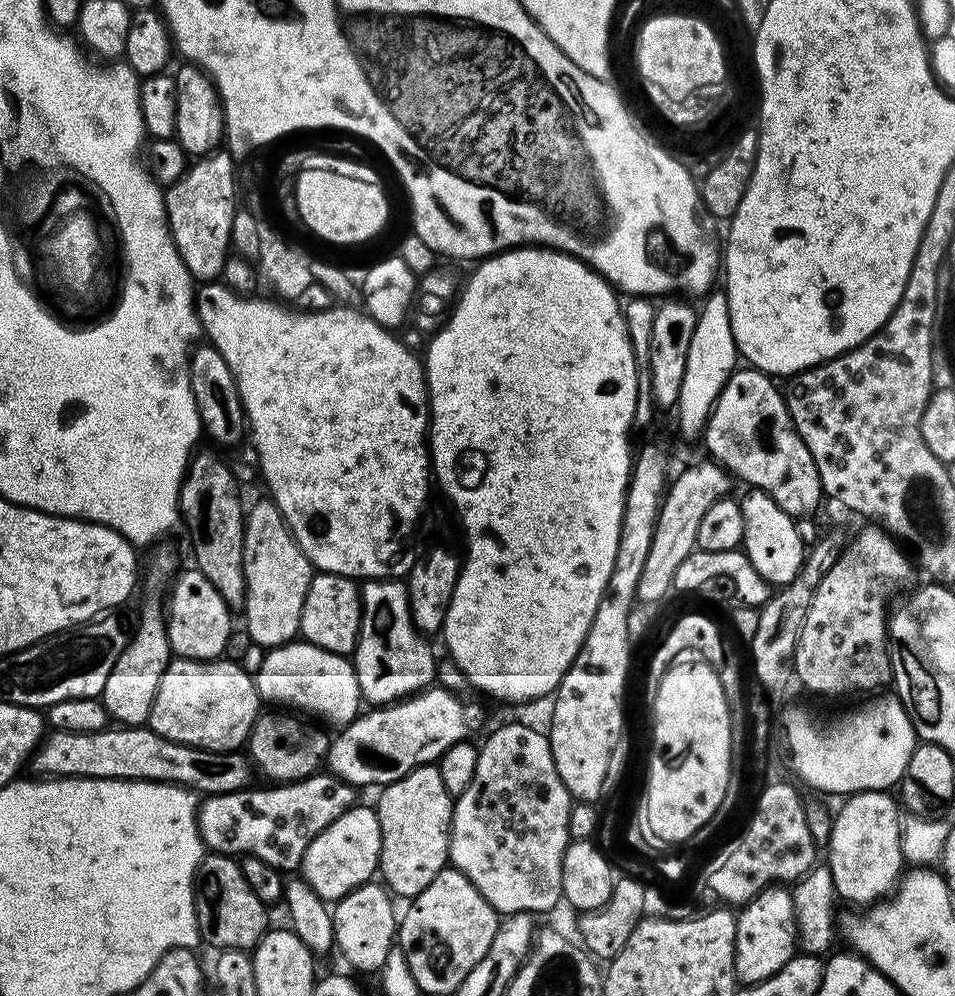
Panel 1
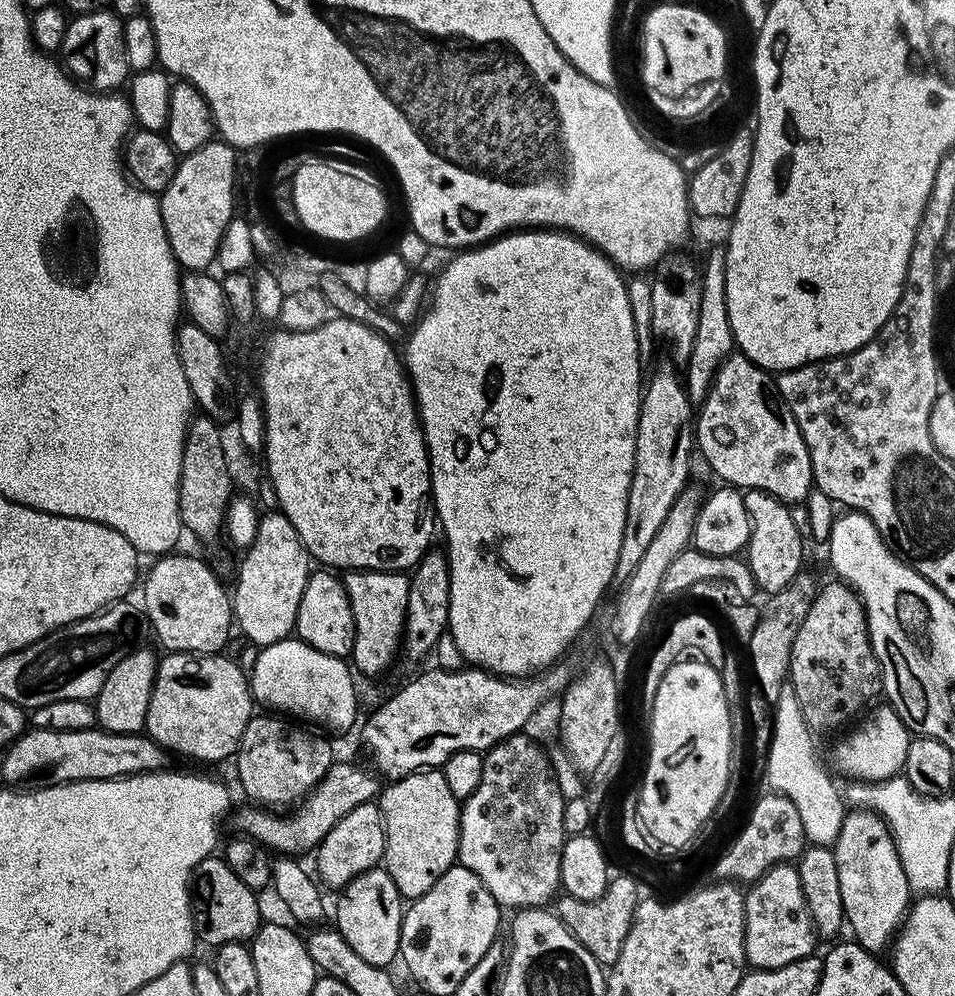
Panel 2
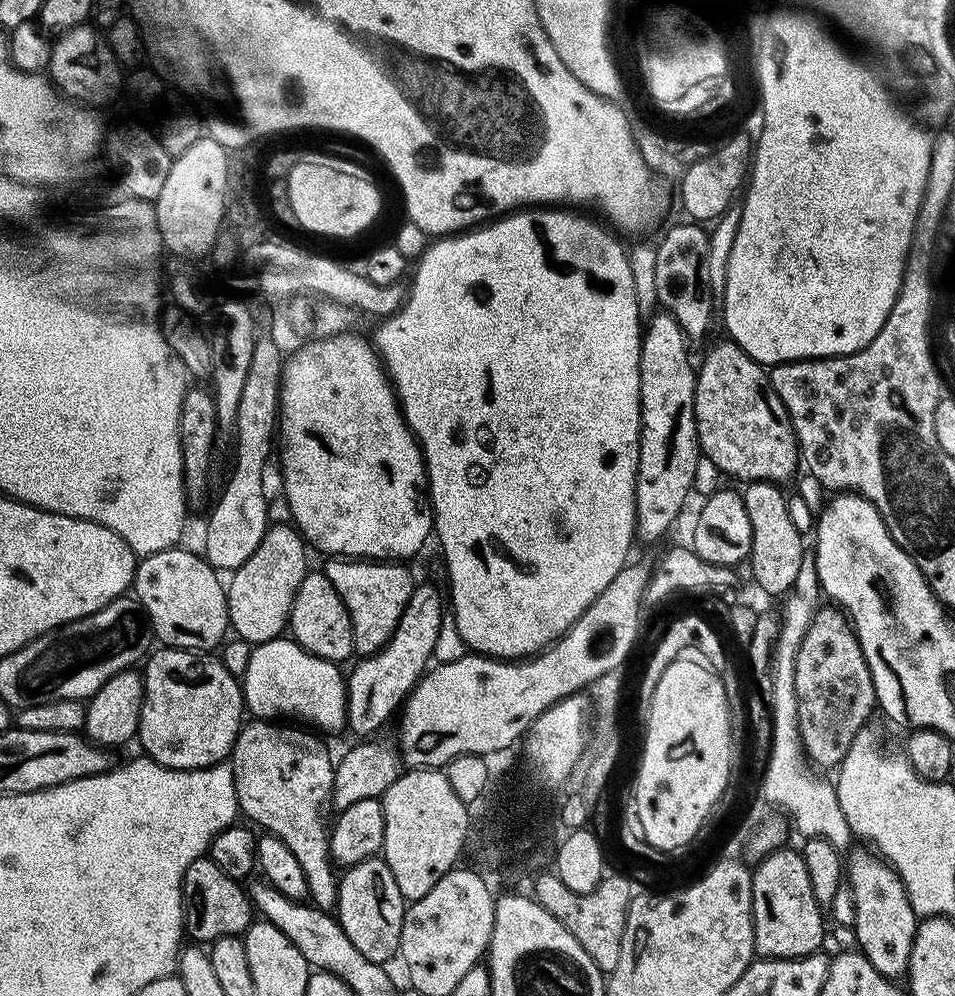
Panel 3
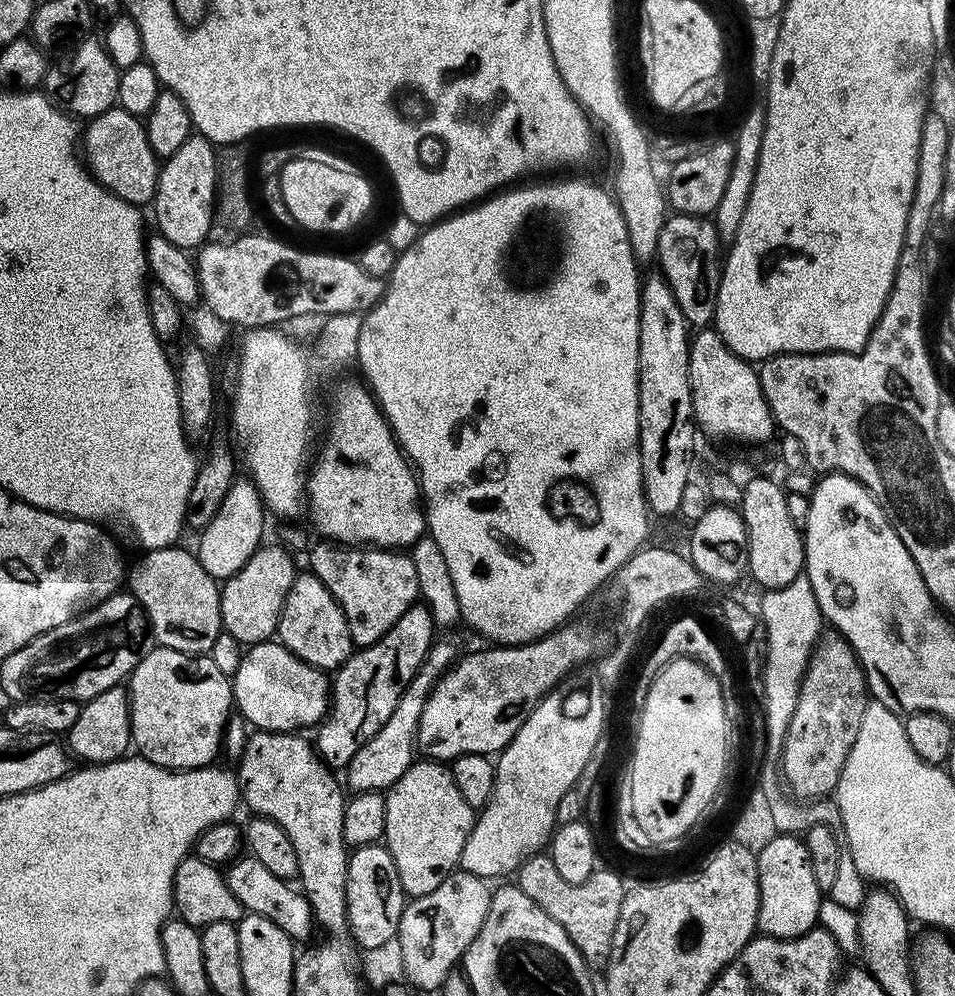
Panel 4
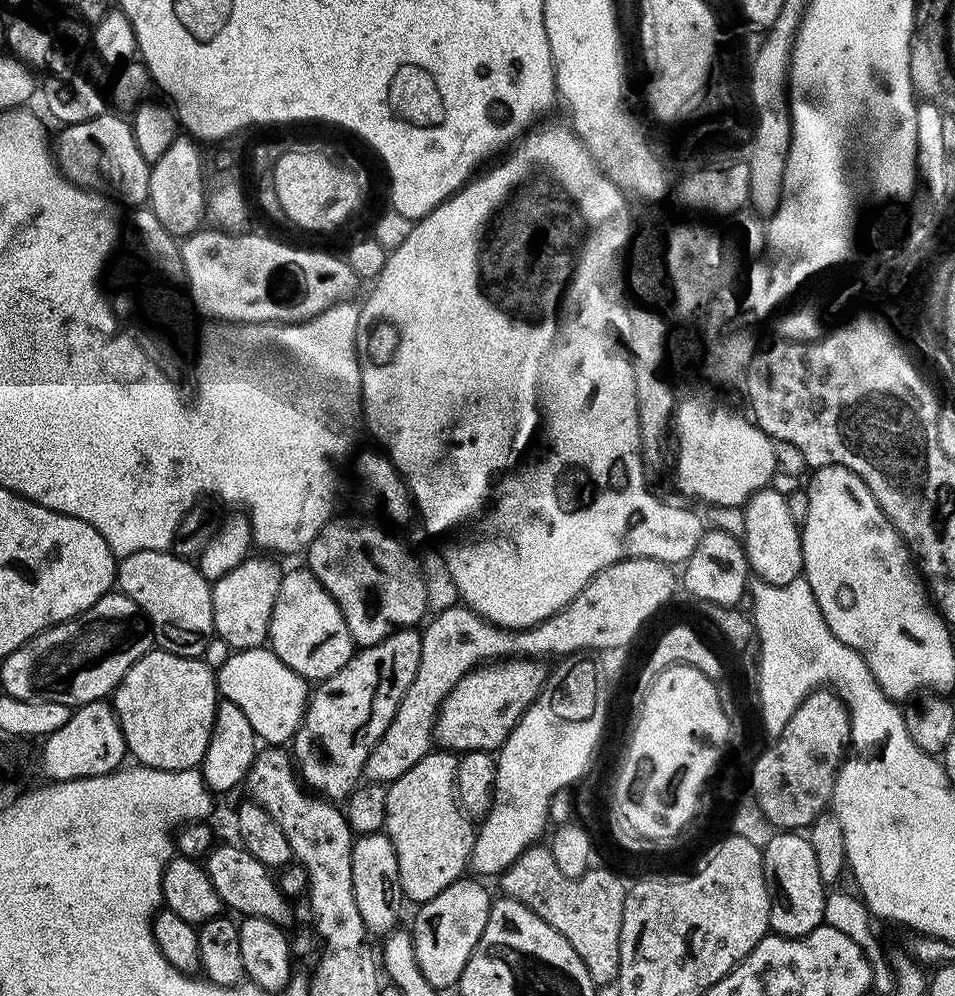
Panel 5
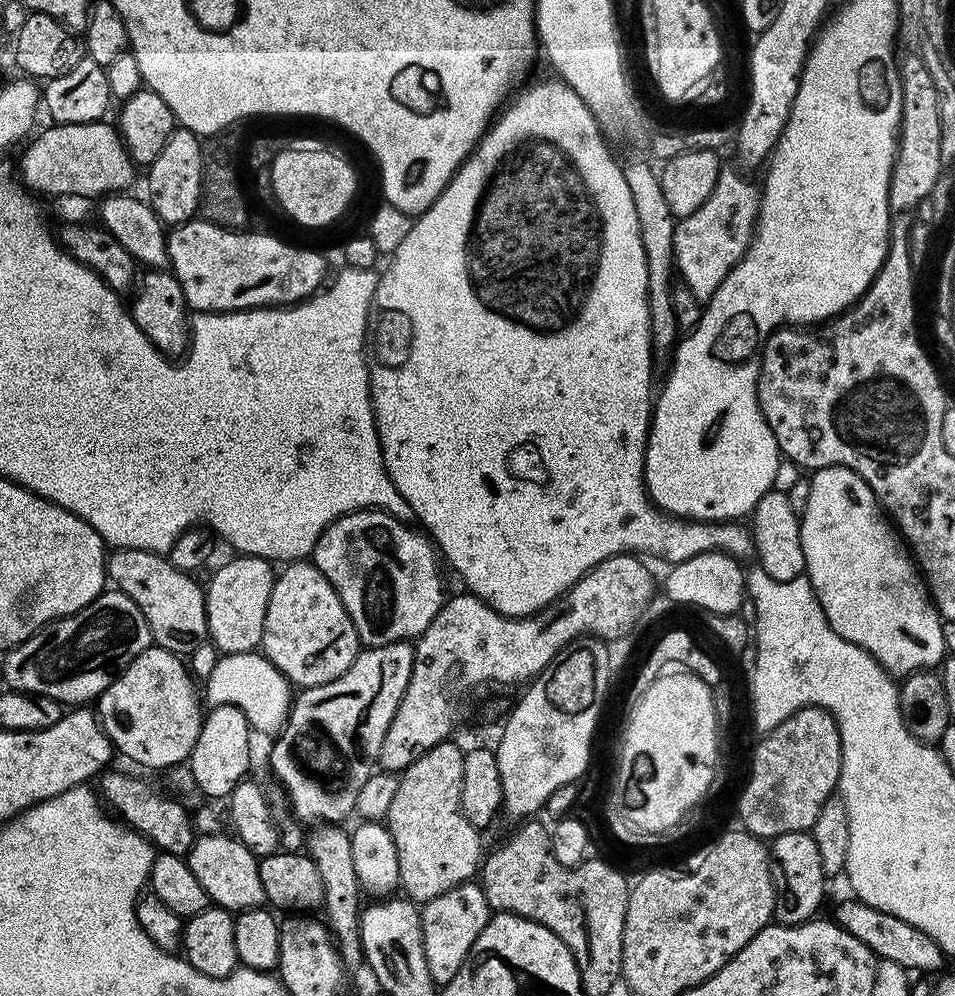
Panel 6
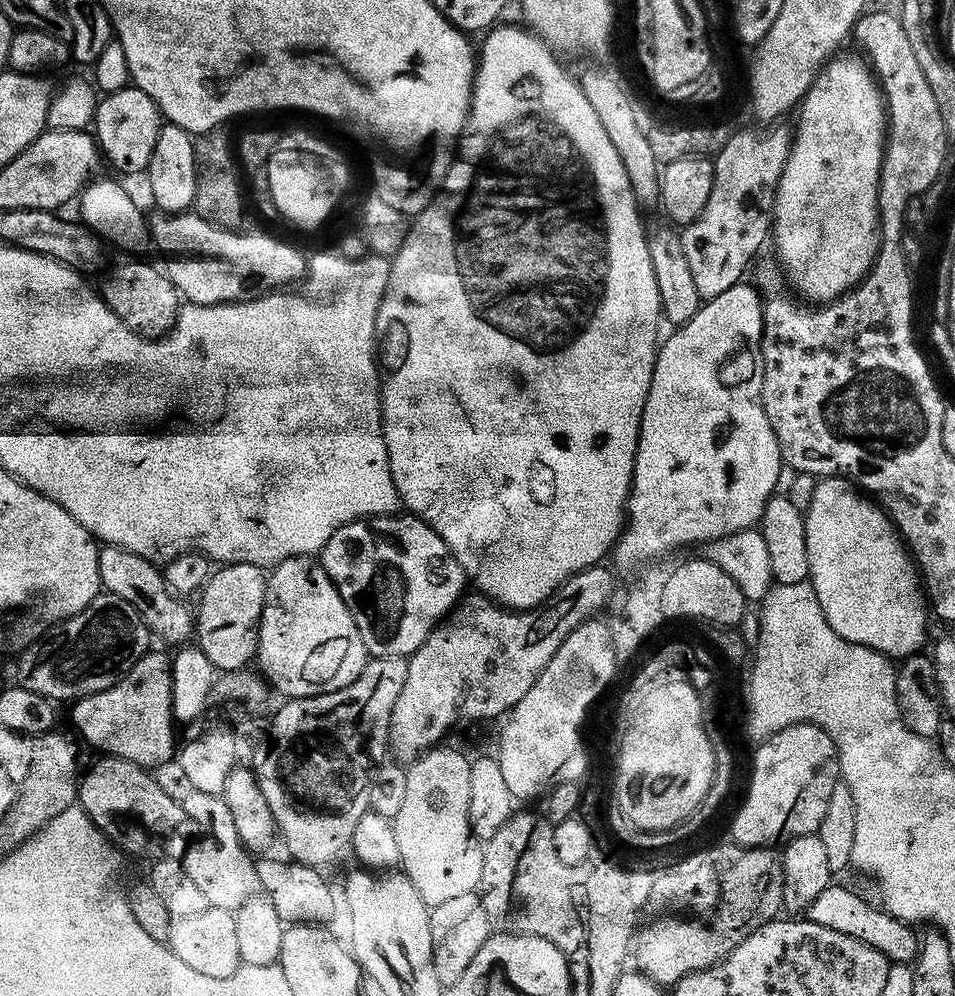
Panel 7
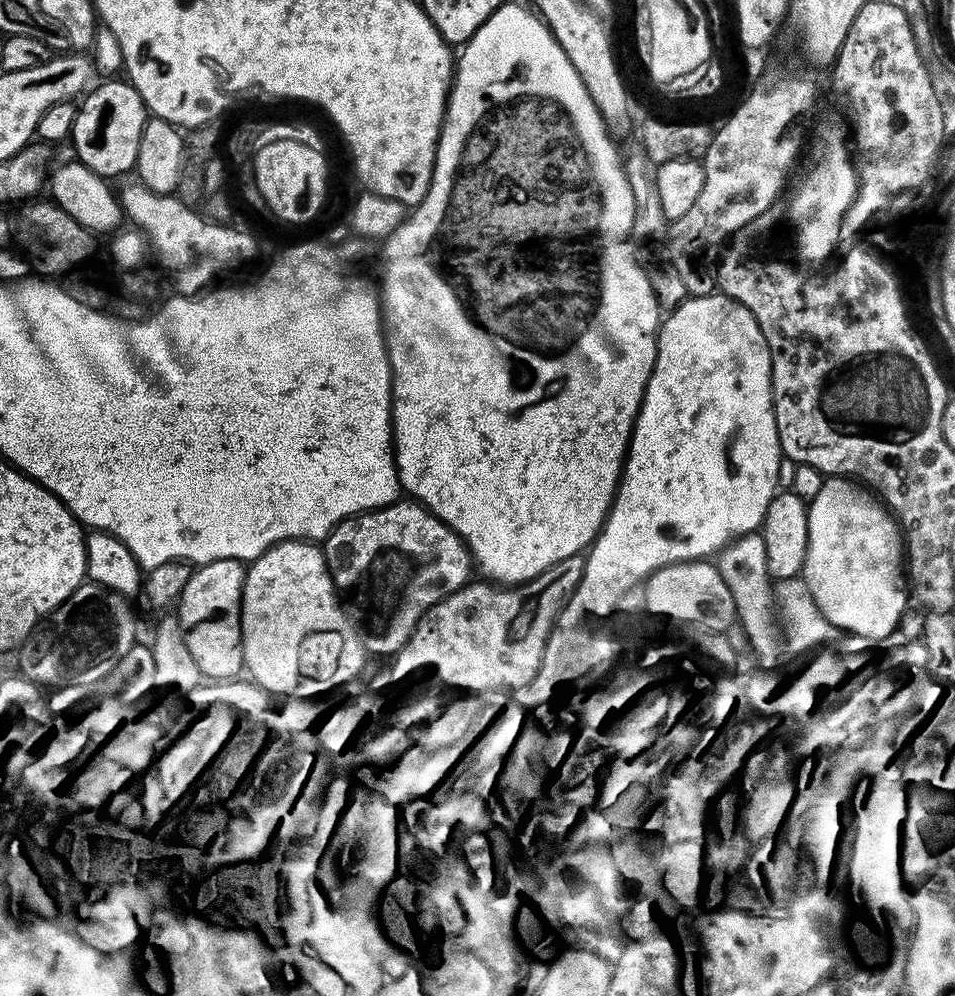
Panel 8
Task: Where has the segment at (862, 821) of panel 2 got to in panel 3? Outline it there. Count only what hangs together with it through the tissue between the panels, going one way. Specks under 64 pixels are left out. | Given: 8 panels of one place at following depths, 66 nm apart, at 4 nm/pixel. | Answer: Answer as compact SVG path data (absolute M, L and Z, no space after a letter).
M856 848L846 858L846 880L855 906L853 929L856 943L879 971L894 979L903 979L917 909L908 896L899 871Z

